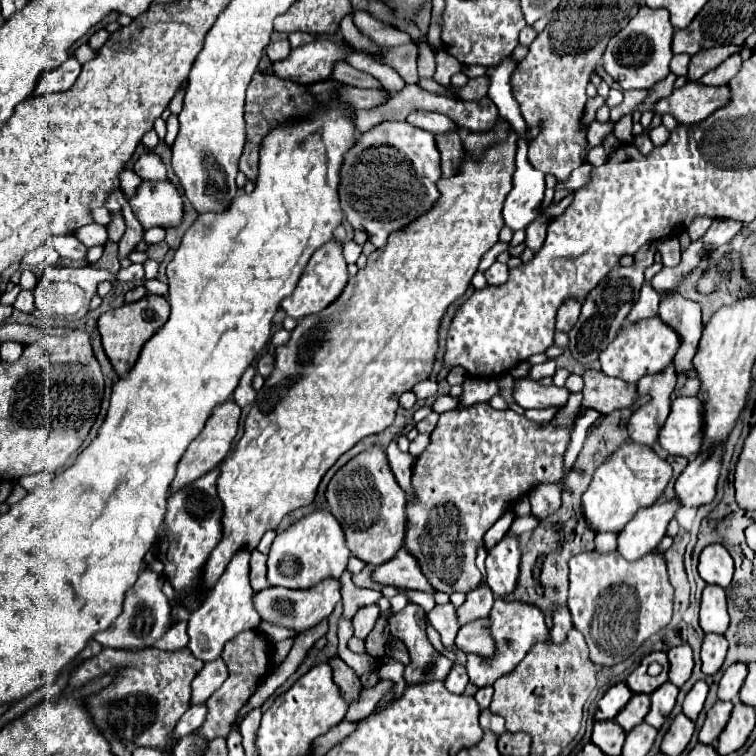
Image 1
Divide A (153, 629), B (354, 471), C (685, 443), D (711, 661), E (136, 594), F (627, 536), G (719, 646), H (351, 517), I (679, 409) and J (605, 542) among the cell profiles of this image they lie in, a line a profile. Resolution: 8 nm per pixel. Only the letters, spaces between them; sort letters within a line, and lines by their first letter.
A E
B H
C I
D G
F
J

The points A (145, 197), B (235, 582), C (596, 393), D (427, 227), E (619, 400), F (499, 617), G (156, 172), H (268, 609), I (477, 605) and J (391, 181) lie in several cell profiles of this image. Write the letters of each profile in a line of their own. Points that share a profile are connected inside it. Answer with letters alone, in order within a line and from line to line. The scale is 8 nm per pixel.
A
B
C E
D
F
G
H
I
J

